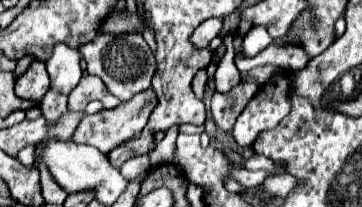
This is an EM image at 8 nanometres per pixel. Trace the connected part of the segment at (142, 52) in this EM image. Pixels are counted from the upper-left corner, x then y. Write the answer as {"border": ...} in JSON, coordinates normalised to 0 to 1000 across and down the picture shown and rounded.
{"border":[[[273,159],[251,208],[229,217],[224,266],[235,256],[240,343],[285,382],[296,430],[334,488],[362,478],[373,449],[417,420],[417,382],[428,362],[428,256],[395,198],[384,159]]]}

